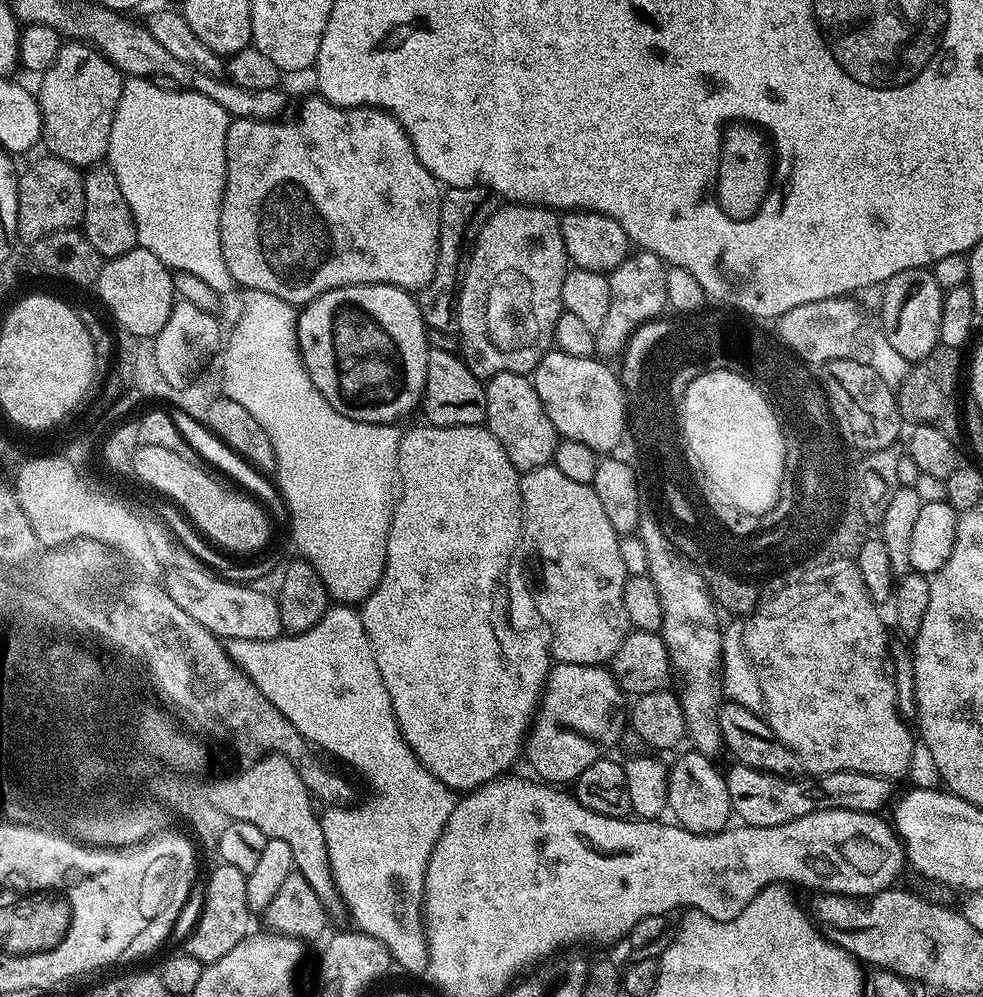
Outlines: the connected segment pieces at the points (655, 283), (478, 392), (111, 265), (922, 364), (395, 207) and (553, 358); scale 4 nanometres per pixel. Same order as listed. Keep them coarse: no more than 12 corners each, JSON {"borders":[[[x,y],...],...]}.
{"borders":[[[633,251],[608,276],[596,356],[619,357],[668,308],[663,260]],[[429,347],[422,409],[434,428],[483,425],[485,385]],[[150,250],[113,256],[94,291],[133,338],[170,318],[173,273]],[[937,346],[896,392],[901,417],[962,432],[961,349]],[[391,112],[226,130],[233,285],[434,278],[441,185]],[[549,350],[531,373],[565,440],[612,454],[626,436],[621,377]]]}

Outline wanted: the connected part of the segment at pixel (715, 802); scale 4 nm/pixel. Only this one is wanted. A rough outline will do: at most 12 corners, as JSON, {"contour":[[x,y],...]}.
{"contour":[[695,750],[668,768],[668,808],[699,836],[729,827],[724,772]]}

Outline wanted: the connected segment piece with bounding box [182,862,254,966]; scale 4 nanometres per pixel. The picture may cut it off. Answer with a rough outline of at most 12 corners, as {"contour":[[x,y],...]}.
{"contour":[[246,873],[209,874],[183,951],[205,966],[249,935]]}

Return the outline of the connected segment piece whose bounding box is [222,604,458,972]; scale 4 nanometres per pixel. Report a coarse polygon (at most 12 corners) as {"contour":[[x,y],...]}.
{"contour":[[359,611],[224,653],[380,797],[320,816],[338,896],[428,972],[457,793],[404,741]]}

